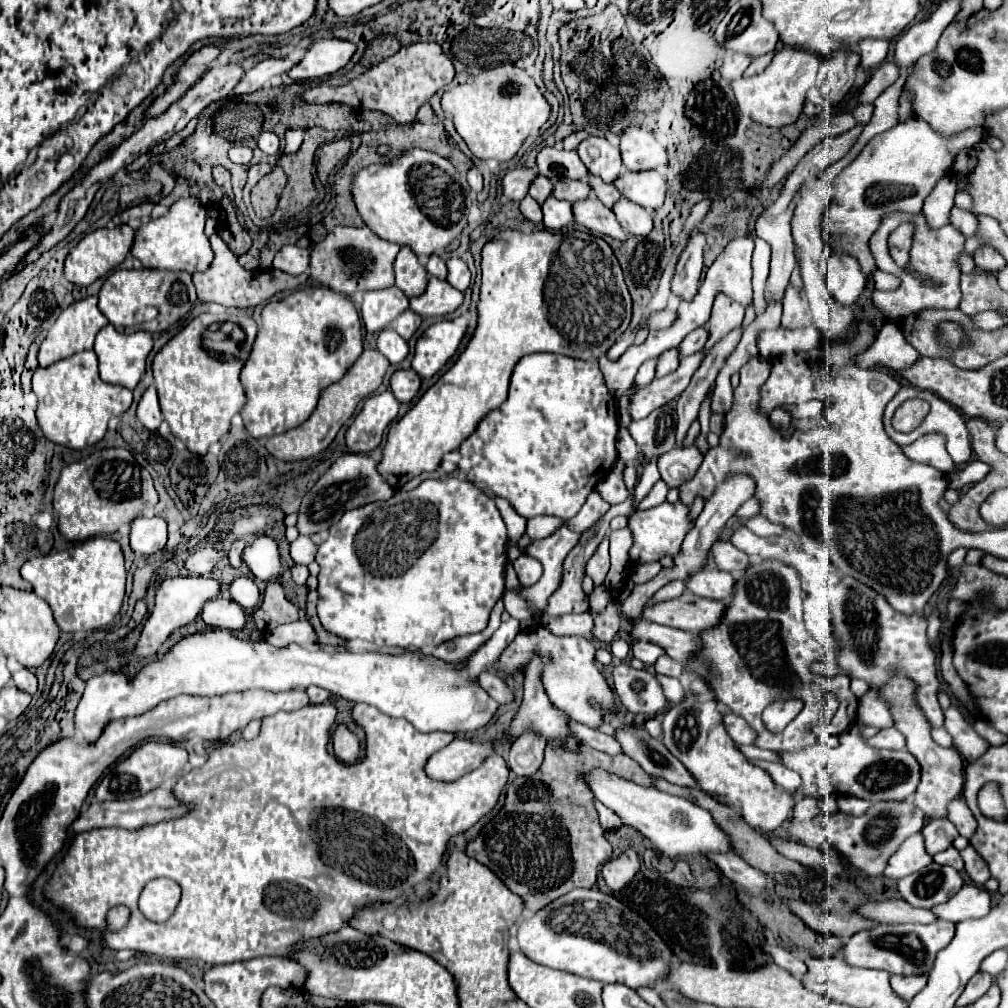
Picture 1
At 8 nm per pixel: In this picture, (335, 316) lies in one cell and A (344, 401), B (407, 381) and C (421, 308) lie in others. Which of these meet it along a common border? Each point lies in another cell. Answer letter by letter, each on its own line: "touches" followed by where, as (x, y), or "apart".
A: touches (294, 427)
B: apart
C: apart

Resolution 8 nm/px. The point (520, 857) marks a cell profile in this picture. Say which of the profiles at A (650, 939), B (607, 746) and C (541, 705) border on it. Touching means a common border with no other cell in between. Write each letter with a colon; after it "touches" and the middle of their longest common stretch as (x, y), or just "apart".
A: touches (553, 900)
B: touches (601, 751)
C: touches (566, 750)

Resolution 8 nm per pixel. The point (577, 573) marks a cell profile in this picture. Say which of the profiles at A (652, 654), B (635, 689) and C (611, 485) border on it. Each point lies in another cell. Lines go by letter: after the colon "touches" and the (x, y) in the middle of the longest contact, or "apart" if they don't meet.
A: apart
B: apart
C: touches (621, 502)

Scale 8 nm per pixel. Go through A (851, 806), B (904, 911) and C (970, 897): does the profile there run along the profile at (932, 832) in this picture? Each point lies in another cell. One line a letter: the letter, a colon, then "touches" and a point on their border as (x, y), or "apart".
A: apart
B: apart
C: apart

